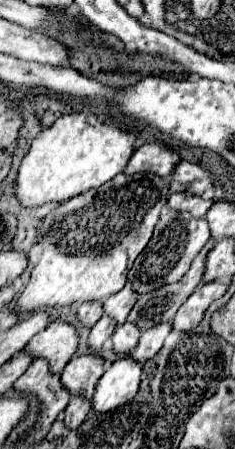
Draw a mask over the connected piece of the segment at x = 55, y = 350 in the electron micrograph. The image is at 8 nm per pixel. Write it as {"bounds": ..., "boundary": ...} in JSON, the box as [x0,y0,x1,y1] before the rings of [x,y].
{"bounds":[23,321,77,373],"boundary":[[[53,321],[43,331],[39,331],[23,349],[23,353],[33,359],[45,359],[49,363],[49,371],[61,373],[71,355],[77,351],[77,331],[73,325]]]}

